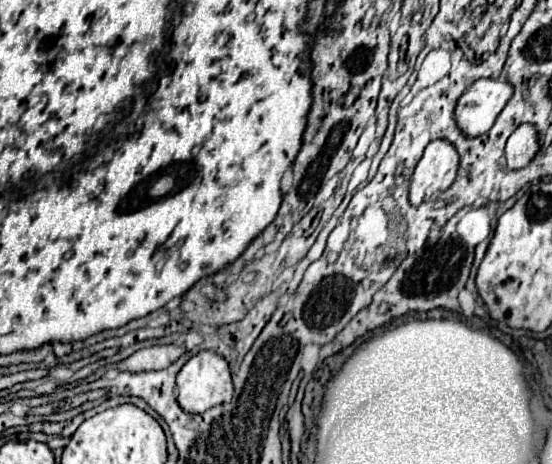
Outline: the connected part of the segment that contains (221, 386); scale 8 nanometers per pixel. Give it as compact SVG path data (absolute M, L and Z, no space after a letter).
M200 351L196 353L178 373L176 377L176 389L178 389L178 405L192 415L204 413L212 409L214 405L228 403L234 395L234 385L230 377L230 369L224 357L216 355L214 351Z

